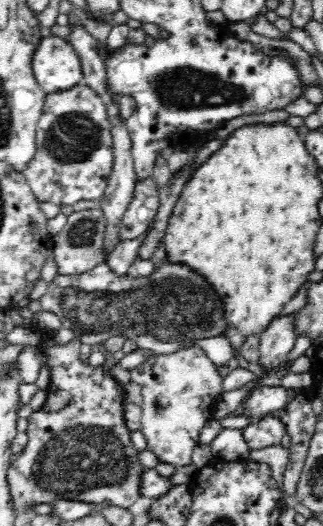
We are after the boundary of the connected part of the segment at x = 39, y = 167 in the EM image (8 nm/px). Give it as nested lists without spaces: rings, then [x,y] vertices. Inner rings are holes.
[[[83,83],[63,91],[46,94],[38,123],[38,151],[25,175],[35,198],[49,201],[58,207],[73,205],[81,200],[94,202],[101,200],[106,191],[108,179],[114,173],[115,145],[114,125],[107,113],[107,105],[99,93]]]

